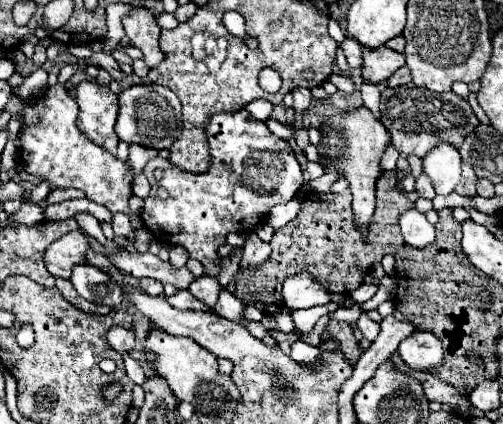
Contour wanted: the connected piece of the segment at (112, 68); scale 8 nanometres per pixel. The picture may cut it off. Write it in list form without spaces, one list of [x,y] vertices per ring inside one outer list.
[[[98,51],[98,53],[92,53],[92,57],[90,57],[90,59],[92,59],[92,63],[94,63],[96,67],[102,67],[102,69],[106,69],[106,71],[112,75],[112,79],[116,79],[116,81],[120,81],[120,79],[122,79],[120,65],[116,63],[116,59],[114,59],[112,55]]]

